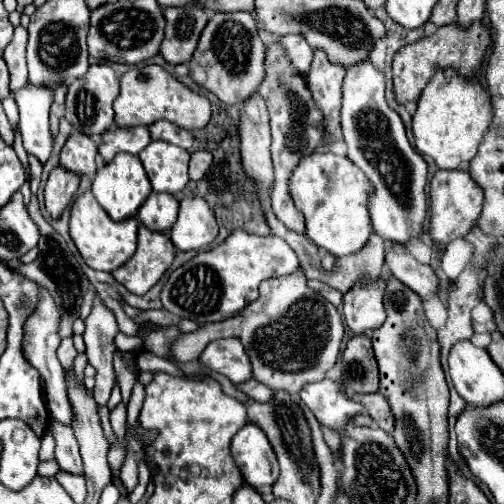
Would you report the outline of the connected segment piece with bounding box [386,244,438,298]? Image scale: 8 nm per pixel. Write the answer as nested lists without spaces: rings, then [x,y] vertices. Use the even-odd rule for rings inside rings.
[[[394,244],[386,252],[386,266],[392,276],[414,290],[420,298],[432,298],[438,294],[438,276],[430,266],[420,264],[416,258],[412,258],[406,246]]]

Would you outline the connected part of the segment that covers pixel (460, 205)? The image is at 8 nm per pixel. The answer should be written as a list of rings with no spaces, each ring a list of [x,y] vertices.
[[[438,170],[430,182],[430,200],[432,200],[432,226],[430,226],[430,236],[434,242],[444,248],[452,238],[456,236],[466,236],[470,228],[476,224],[480,212],[482,212],[482,202],[484,202],[484,190],[472,180],[472,176],[464,170],[448,172],[448,170]]]

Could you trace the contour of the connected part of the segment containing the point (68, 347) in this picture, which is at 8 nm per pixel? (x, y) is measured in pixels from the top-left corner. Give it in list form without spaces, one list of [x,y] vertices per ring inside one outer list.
[[[68,336],[68,338],[64,338],[64,340],[60,342],[58,360],[62,362],[62,366],[64,366],[66,370],[72,372],[72,360],[74,360],[74,358],[76,358],[76,348],[74,348],[74,342],[72,342],[72,336]]]

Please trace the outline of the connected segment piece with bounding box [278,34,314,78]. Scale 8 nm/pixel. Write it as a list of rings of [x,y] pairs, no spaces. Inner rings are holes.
[[[288,34],[288,36],[280,36],[280,46],[284,48],[292,68],[296,72],[300,72],[300,76],[308,76],[308,68],[312,64],[312,56],[314,56],[314,50],[310,48],[310,44],[304,40],[304,36],[298,36],[298,34]]]

